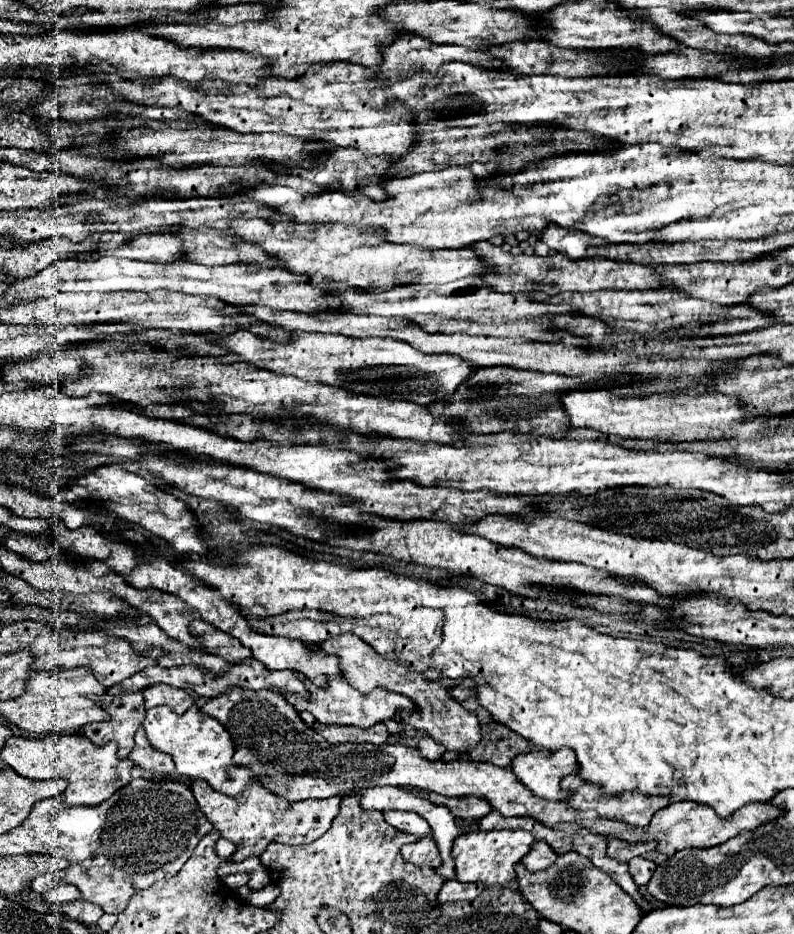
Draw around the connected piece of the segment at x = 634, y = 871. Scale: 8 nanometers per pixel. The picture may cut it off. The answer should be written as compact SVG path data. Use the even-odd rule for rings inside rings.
M634 857L628 861L628 867L630 867L630 875L634 879L636 885L646 885L650 881L650 875L654 871L654 861L648 861L644 857Z

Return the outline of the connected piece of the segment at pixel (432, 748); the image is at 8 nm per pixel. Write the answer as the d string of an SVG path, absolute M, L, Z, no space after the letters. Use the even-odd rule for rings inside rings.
M424 737L424 739L418 743L418 751L422 753L424 759L428 759L428 761L438 761L438 759L444 755L446 749L444 749L442 745L438 745L434 739Z

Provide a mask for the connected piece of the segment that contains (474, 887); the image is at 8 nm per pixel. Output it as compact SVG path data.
M446 881L444 887L438 893L438 901L440 903L450 903L450 901L474 901L480 893L484 891L482 883L458 883L454 881Z

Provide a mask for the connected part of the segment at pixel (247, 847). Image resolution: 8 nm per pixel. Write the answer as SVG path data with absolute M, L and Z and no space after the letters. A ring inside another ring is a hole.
M256 779L250 785L250 791L238 799L230 799L218 791L214 791L208 783L194 781L192 793L198 801L198 807L206 815L206 819L222 833L224 839L236 845L236 853L232 855L234 861L242 861L250 855L260 855L270 841L280 841L286 845L302 845L318 839L326 833L332 819L338 815L338 805L342 797L330 797L324 801L300 801L290 803L286 799L278 799L278 795L270 795L266 787L258 785Z

